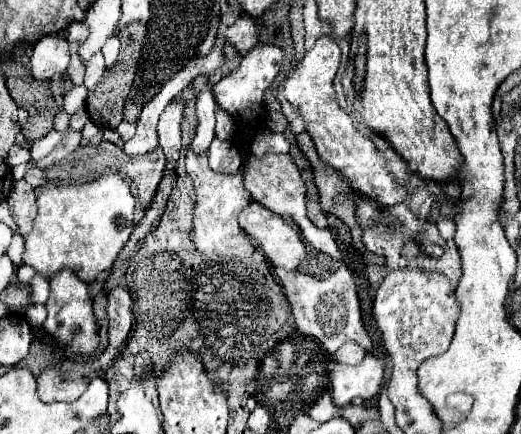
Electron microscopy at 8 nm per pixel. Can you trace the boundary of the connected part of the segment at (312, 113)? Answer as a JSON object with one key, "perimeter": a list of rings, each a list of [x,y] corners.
{"perimeter":[[[323,36],[315,42],[315,46],[305,52],[303,62],[293,70],[293,74],[285,82],[285,98],[301,112],[305,122],[309,124],[307,132],[311,134],[319,156],[323,162],[331,164],[335,170],[343,172],[349,178],[351,186],[361,190],[365,196],[377,200],[381,206],[393,206],[403,202],[407,192],[403,186],[393,182],[393,176],[385,168],[383,156],[373,146],[371,138],[363,136],[351,122],[351,118],[341,110],[337,104],[337,96],[333,90],[333,78],[339,70],[341,62],[341,48],[333,38]]]}

